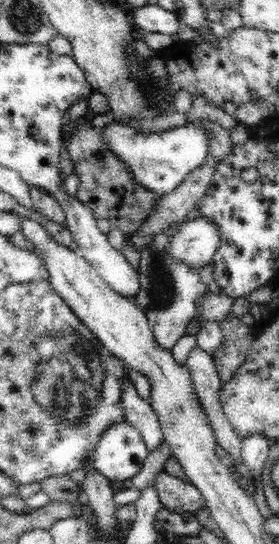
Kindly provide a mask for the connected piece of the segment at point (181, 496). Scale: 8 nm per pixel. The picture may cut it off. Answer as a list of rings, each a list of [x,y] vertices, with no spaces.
[[[164,470],[155,476],[152,485],[161,503],[173,512],[190,512],[196,516],[201,508],[208,508],[192,482],[170,476]]]

